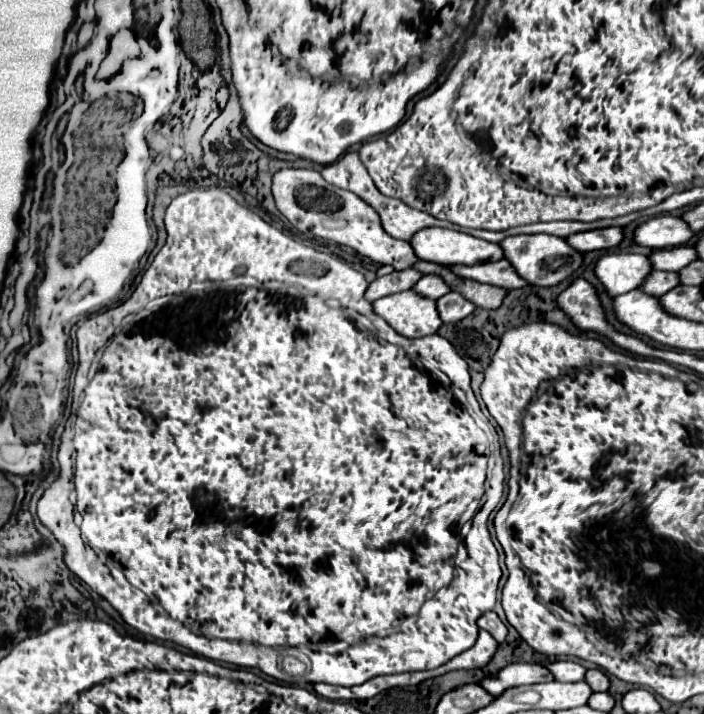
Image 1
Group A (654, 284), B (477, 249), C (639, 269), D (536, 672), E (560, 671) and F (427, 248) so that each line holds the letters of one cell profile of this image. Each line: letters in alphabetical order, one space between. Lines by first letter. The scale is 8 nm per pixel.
A
B F
C
D
E

